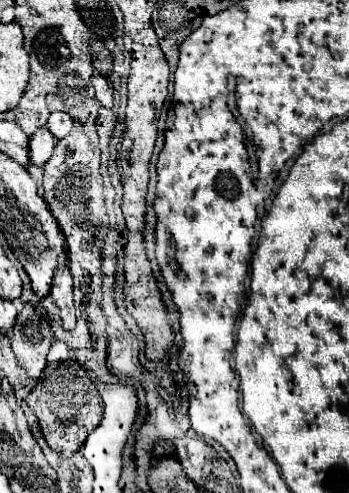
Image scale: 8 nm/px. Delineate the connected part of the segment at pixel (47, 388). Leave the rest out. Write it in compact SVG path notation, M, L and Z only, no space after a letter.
M75 360L47 364L35 388L27 396L27 404L39 420L43 438L49 448L59 454L59 458L75 454L85 444L87 436L99 426L103 414L97 386Z

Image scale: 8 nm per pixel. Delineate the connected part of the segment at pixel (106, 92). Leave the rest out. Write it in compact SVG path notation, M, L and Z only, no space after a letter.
M93 74L93 88L95 88L97 100L105 108L113 108L113 86L111 86L109 78L103 74Z

